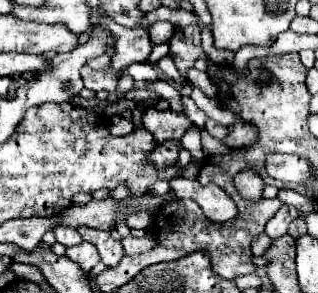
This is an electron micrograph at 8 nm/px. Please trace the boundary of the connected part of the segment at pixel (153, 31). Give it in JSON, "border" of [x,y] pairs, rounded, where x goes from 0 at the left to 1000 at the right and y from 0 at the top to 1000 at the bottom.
{"border":[[[491,72],[478,92],[465,92],[465,113],[472,113],[472,140],[497,154],[535,133],[535,119],[547,113],[547,92],[528,72]]]}

